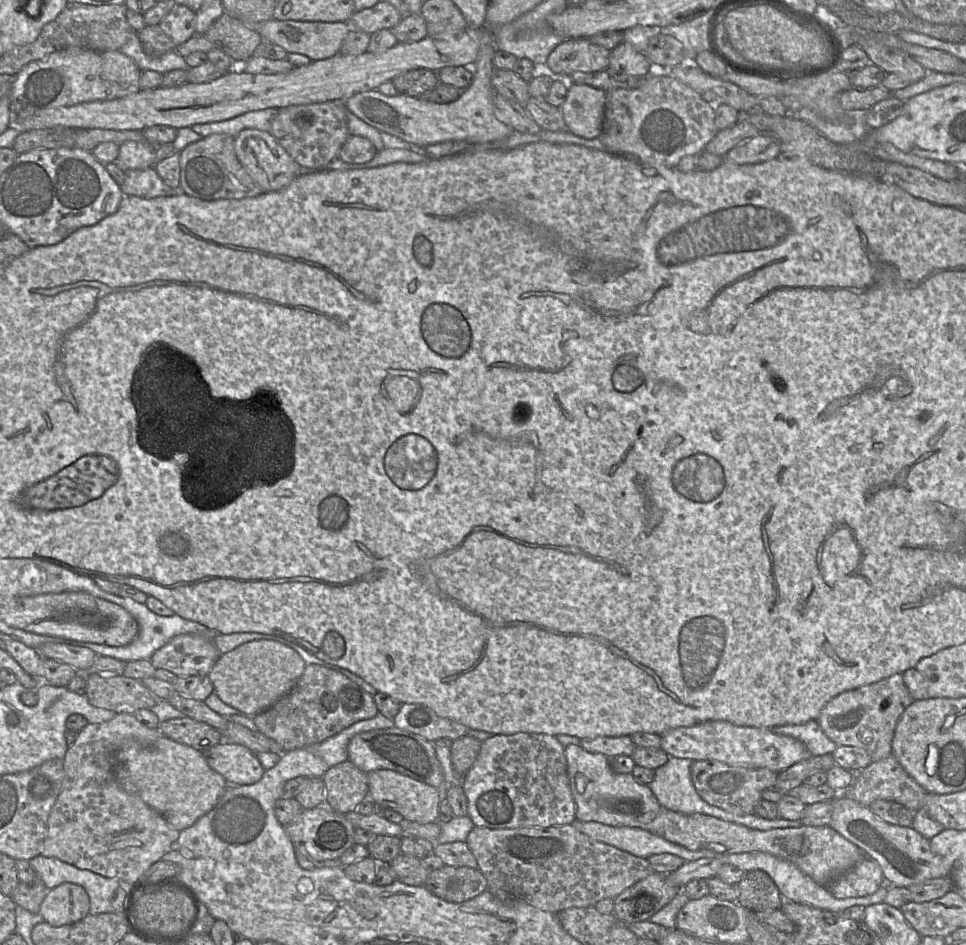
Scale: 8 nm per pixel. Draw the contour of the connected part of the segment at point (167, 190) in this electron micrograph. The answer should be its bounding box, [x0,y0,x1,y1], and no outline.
[119,167,179,198]

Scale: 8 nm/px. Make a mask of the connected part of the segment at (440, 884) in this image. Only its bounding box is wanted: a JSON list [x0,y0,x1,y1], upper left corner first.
[423,865,488,903]

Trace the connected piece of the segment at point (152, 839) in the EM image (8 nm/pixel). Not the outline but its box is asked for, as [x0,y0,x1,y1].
[41,713,180,885]

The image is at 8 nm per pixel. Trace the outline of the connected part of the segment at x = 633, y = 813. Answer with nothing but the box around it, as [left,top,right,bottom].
[565,745,863,886]

